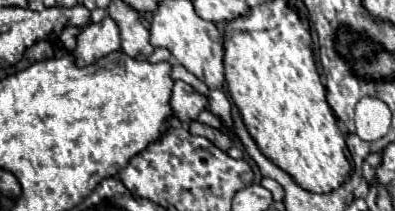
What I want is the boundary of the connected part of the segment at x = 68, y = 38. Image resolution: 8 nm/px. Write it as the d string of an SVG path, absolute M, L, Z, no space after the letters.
M67 26L63 32L61 32L61 36L59 36L59 40L61 40L61 44L65 46L65 50L75 50L75 46L77 46L77 34L79 34L81 30L79 28L75 28L75 26Z

